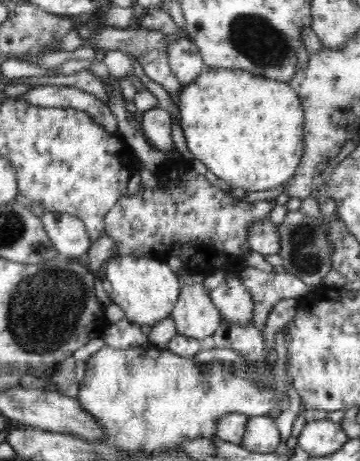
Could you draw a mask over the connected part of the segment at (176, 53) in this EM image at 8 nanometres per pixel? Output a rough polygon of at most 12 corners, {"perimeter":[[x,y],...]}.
{"perimeter":[[173,37],[166,52],[182,87],[206,68],[196,44]]}

